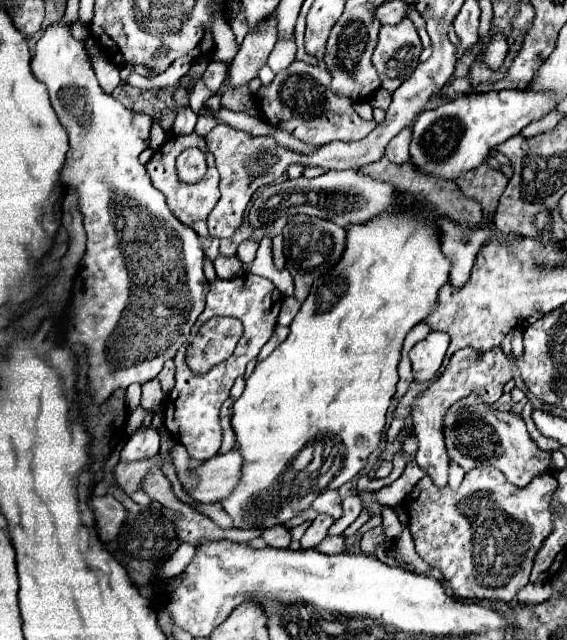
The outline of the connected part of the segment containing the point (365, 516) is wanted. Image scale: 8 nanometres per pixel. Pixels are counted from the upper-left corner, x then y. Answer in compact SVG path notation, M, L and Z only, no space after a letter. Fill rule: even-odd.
M364 508L359 517L343 532L344 536L352 536L370 519L370 511Z

